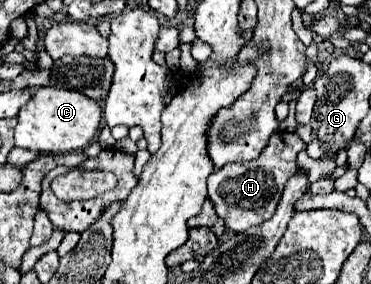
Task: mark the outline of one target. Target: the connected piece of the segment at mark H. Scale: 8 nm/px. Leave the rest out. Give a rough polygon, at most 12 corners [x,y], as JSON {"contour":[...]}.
{"contour":[[277,131],[255,161],[207,179],[209,199],[231,231],[273,217],[305,149]]}

